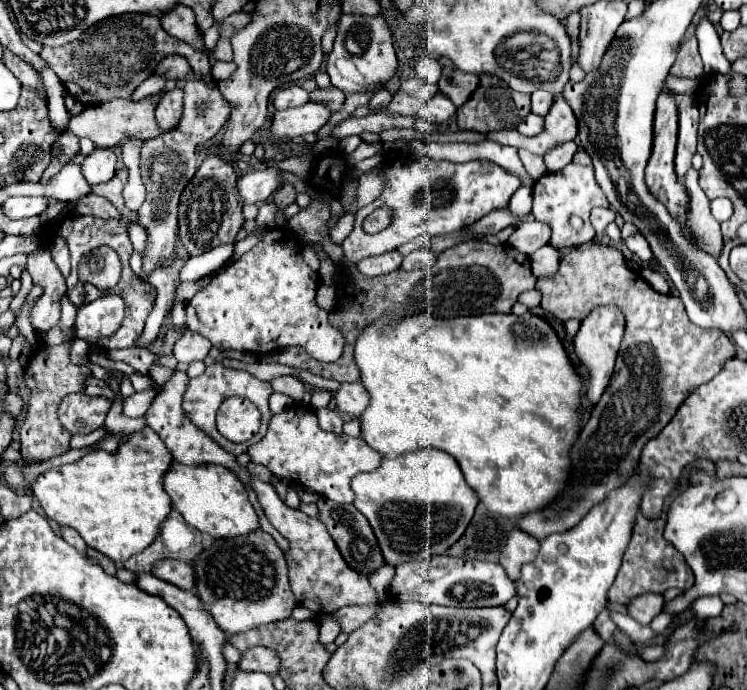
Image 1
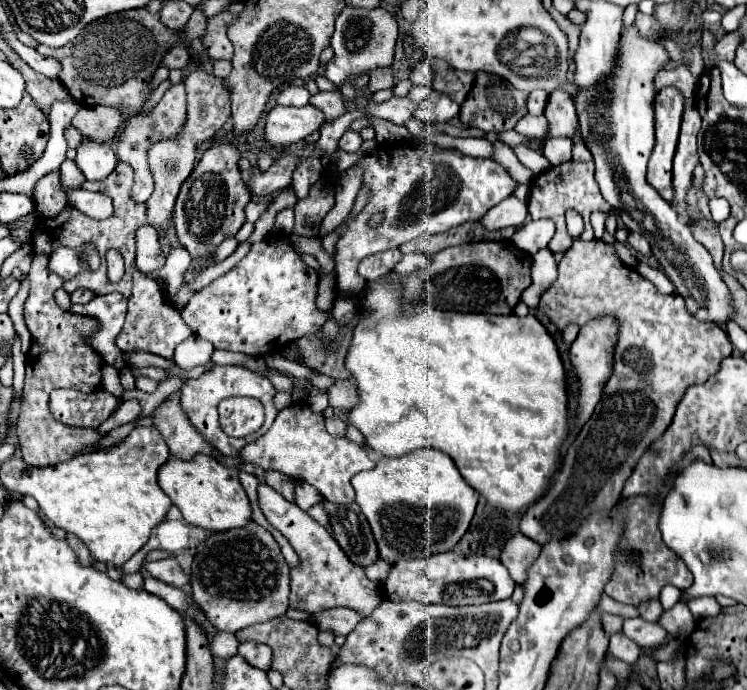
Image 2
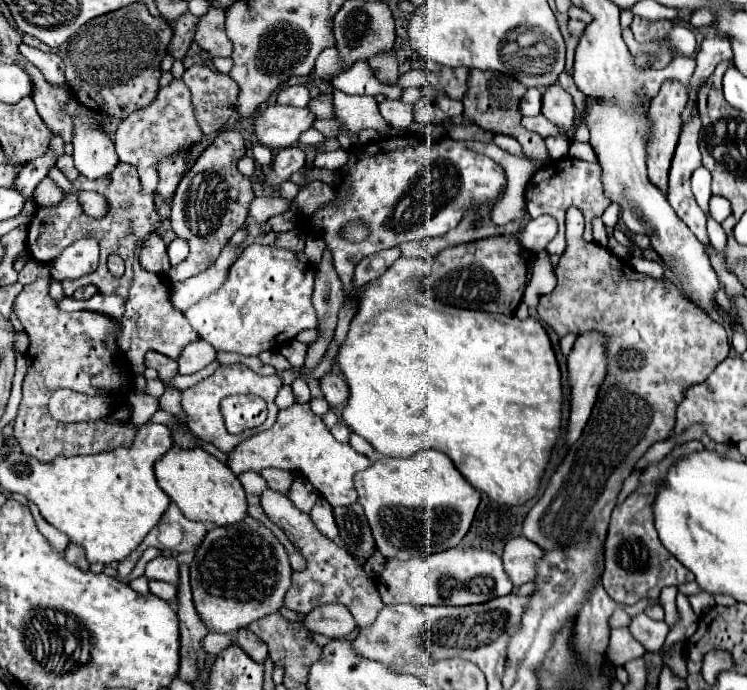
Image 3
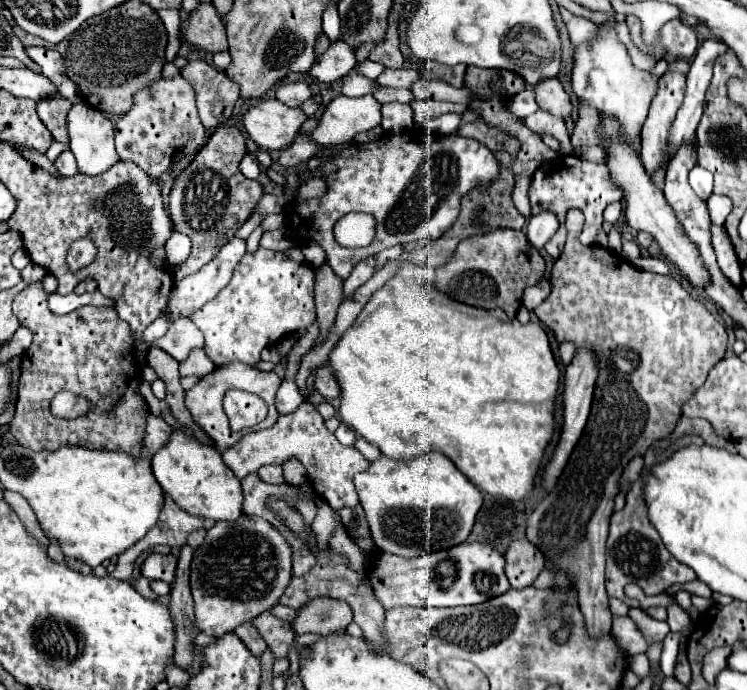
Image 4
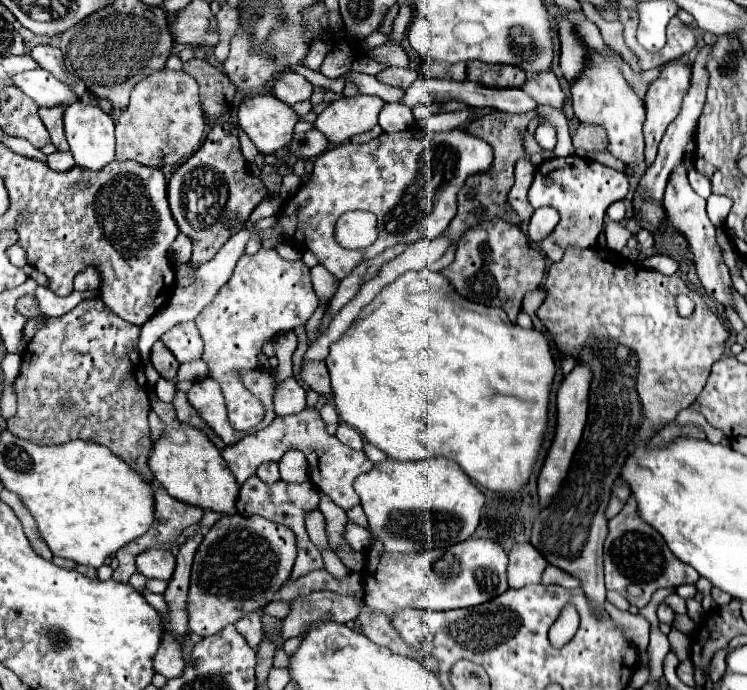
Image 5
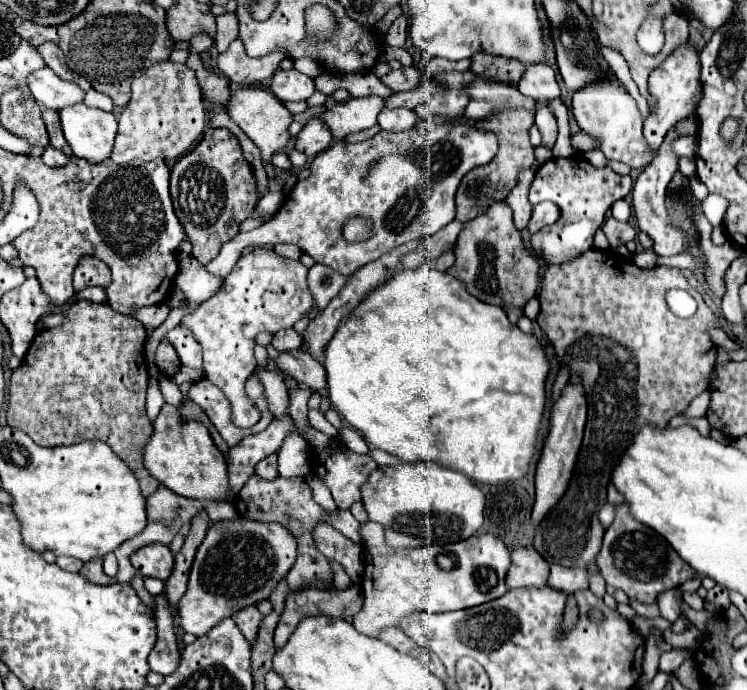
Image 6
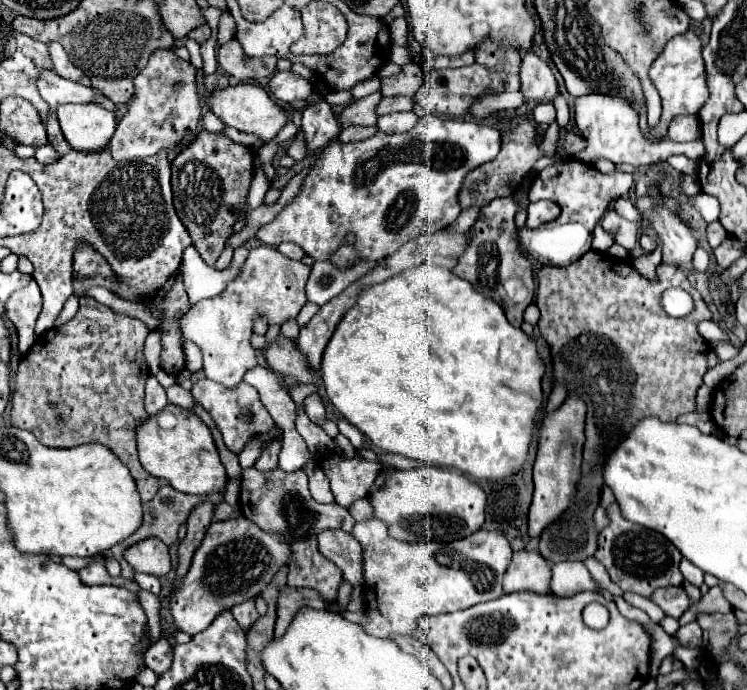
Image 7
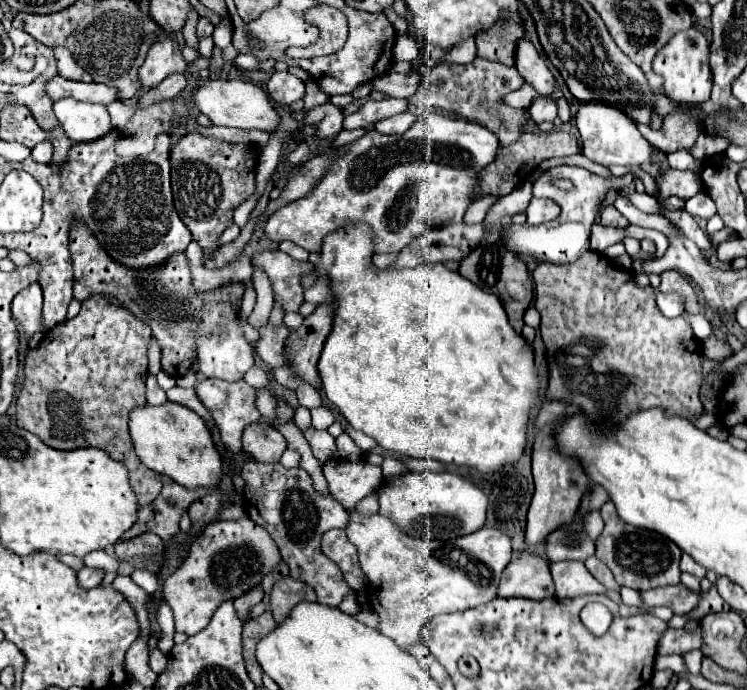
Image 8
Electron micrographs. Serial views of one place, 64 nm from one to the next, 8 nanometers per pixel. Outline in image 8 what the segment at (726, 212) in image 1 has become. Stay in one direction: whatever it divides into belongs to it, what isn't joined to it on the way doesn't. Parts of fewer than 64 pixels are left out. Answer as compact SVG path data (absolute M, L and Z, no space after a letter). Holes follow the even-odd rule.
M698 192L690 200L686 200L686 212L692 216L700 216L704 220L710 220L716 214L716 204L706 192Z

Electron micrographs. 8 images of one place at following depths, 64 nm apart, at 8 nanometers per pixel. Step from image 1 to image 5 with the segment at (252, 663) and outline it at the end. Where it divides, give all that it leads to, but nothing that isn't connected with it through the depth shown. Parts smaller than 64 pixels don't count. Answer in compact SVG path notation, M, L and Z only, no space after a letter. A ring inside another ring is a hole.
M252 612L252 616L244 616L244 620L238 620L236 630L244 636L248 646L252 650L258 650L262 642L262 624L260 624L260 612Z

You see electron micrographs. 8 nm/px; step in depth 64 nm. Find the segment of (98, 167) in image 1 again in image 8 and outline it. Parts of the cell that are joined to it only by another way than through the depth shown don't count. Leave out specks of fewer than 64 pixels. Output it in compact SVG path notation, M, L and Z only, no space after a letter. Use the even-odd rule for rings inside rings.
M58 100L54 104L54 114L66 136L76 144L94 142L112 130L110 114L104 104Z

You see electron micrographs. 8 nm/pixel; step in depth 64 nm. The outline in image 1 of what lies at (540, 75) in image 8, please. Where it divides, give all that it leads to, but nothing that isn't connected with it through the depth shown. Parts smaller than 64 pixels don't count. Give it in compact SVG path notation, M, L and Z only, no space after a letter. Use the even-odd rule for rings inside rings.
M558 94L556 96L556 104L552 106L552 112L548 112L546 116L546 128L542 134L538 134L536 138L520 138L516 130L500 130L500 132L490 132L486 134L488 140L494 140L502 146L514 146L514 148L526 148L532 154L544 156L548 150L552 150L554 146L574 140L578 134L578 122L572 116L572 108L568 106L568 102Z

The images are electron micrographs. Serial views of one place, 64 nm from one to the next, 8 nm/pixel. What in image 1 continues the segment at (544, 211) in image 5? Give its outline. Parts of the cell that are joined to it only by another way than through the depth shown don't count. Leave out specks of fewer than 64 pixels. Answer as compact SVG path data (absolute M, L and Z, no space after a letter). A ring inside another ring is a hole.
M524 220L516 224L516 230L508 238L508 244L518 252L530 256L538 248L550 242L550 228L538 220Z

